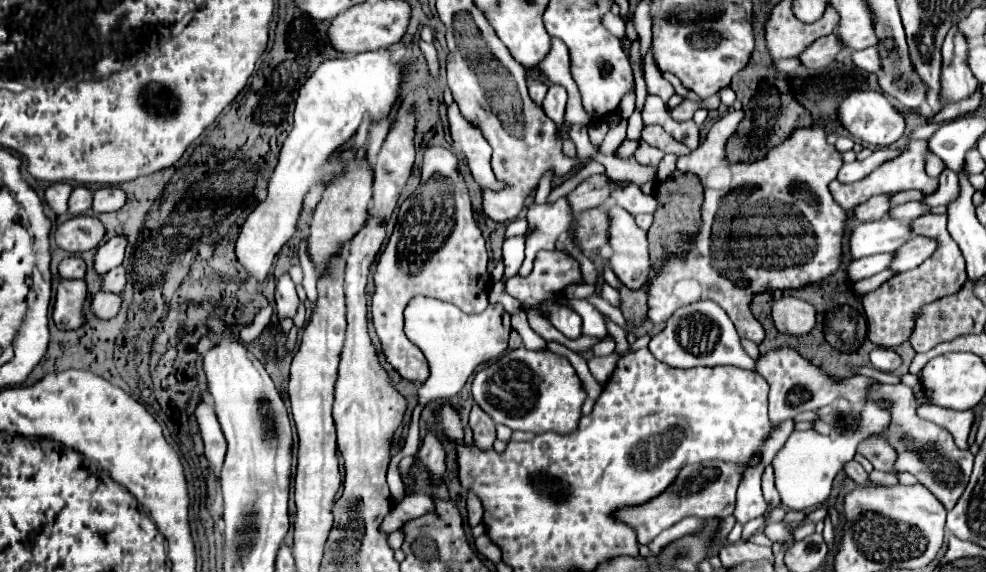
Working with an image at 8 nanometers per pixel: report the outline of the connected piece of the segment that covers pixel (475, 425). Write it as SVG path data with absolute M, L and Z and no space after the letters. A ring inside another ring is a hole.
M478 406L472 408L470 412L470 426L474 432L474 440L476 444L480 444L480 448L488 448L494 444L496 440L496 424L492 422L492 418Z

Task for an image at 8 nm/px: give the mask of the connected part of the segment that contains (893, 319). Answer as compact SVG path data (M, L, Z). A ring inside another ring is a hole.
M928 212L928 214L918 216L910 224L912 224L914 236L928 236L928 238L936 240L938 248L918 268L886 280L880 288L876 288L874 292L868 292L860 298L860 302L864 306L864 314L868 318L868 340L876 346L882 346L882 348L894 348L894 346L906 342L910 332L912 332L912 326L914 326L912 314L920 306L924 306L932 300L938 300L938 298L944 298L948 294L958 292L966 280L966 268L964 268L962 252L946 230L946 214Z

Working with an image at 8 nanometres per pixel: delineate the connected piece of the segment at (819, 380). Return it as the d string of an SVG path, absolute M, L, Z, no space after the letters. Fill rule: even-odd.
M778 348L766 354L760 354L760 358L756 360L756 372L770 384L770 420L774 424L786 418L794 418L804 410L816 410L826 404L832 404L834 398L846 398L848 402L862 406L866 398L864 396L866 386L874 382L864 376L852 376L852 378L830 376L826 374L826 370L810 364L810 360L806 360L792 348Z

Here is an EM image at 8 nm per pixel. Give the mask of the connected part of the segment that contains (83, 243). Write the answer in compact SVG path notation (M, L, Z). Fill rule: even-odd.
M80 214L58 224L54 232L54 240L58 248L72 254L96 248L102 236L104 236L102 222L96 216L88 216L88 214Z

